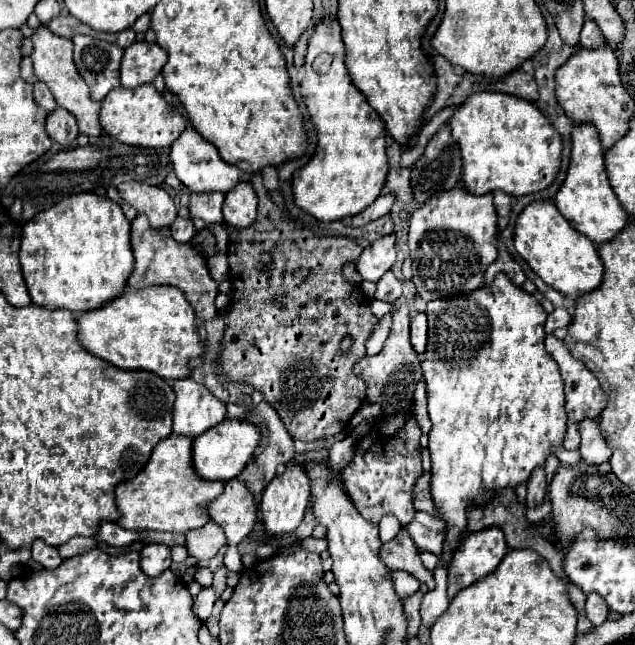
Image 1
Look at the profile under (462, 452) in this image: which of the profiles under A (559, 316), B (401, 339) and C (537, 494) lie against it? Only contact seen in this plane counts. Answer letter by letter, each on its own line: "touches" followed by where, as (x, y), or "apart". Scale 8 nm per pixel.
A: touches (544, 325)
B: touches (421, 368)
C: touches (534, 471)

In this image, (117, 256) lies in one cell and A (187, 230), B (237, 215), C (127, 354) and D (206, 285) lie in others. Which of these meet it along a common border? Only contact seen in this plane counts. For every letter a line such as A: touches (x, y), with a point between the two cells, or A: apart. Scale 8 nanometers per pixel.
A: apart
B: apart
C: touches (104, 304)
D: touches (133, 255)

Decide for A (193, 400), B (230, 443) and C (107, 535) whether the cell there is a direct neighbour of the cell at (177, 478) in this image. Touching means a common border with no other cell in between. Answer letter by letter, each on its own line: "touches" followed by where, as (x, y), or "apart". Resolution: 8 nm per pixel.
A: touches (182, 435)
B: touches (195, 469)
C: touches (128, 528)

